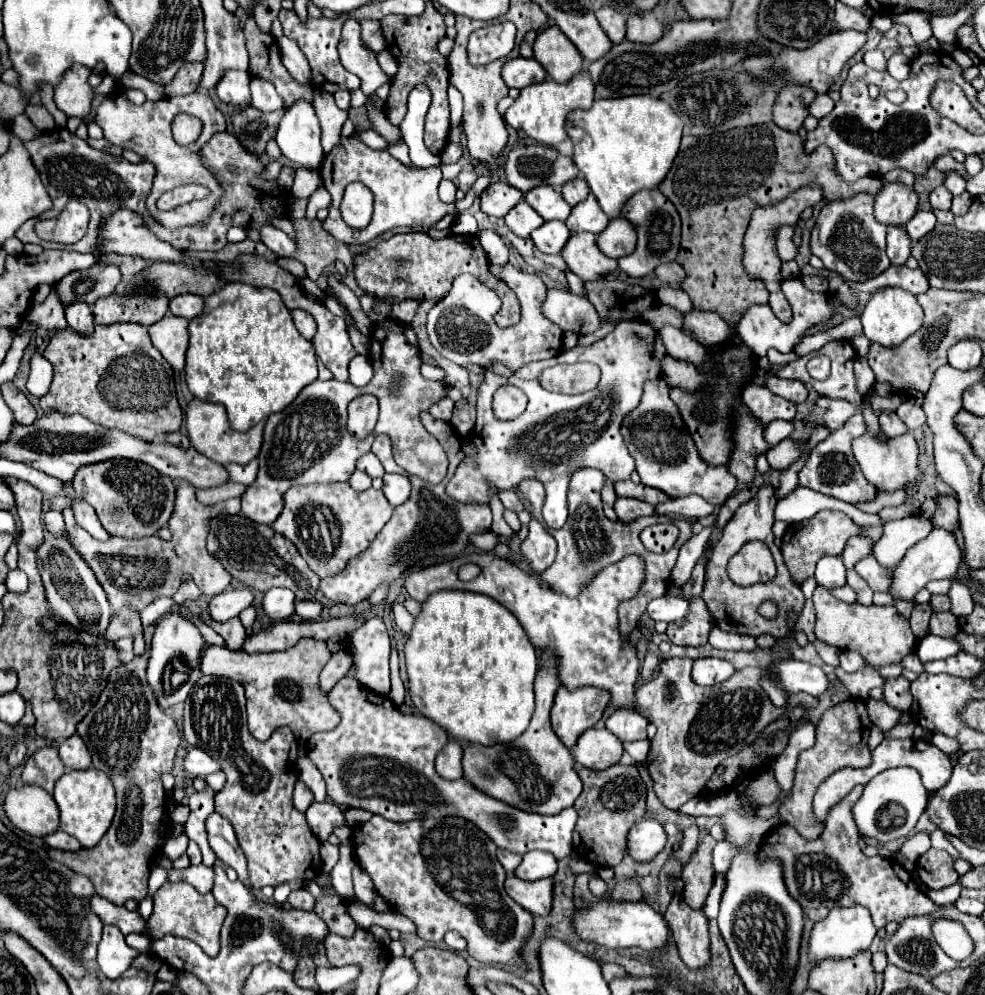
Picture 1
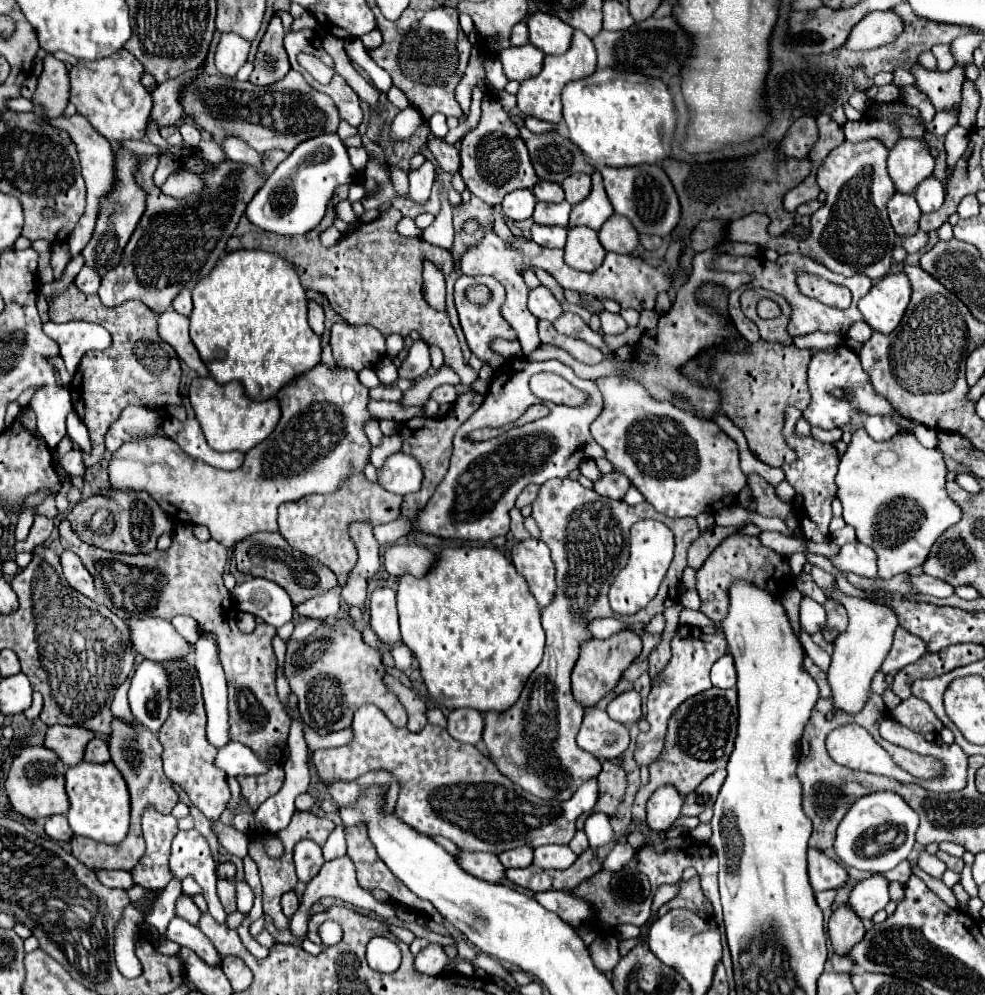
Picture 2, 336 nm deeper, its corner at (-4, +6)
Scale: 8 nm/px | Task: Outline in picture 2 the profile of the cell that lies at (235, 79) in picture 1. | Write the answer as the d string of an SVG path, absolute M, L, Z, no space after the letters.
M221 34L217 52L215 52L215 66L223 76L235 76L237 70L247 62L251 42L241 38L239 34Z

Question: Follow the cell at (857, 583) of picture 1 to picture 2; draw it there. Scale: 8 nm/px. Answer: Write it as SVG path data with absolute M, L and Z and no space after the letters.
M927 574L915 576L915 578L911 578L911 582L921 594L929 594L935 598L949 598L955 592L955 588L951 584L947 584L945 580L939 580L939 578L933 578Z

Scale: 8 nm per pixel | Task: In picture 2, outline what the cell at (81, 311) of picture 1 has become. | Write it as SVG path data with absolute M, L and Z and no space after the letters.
M83 266L81 272L79 272L77 278L75 278L75 284L77 284L79 290L85 292L85 294L95 294L95 292L99 290L99 282L101 282L99 274L97 274L93 268L89 268L89 266Z

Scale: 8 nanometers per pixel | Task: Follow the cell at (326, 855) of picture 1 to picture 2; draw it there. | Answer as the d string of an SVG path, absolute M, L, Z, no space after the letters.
M347 856L343 858L335 858L331 862L325 862L319 870L319 874L307 884L305 892L303 892L303 898L301 898L301 906L299 910L293 914L291 918L291 932L293 936L297 936L299 940L305 940L307 938L307 920L309 920L309 912L313 908L315 902L319 902L321 898L339 898L351 906L357 906L357 908L363 908L363 910L369 910L381 918L393 918L395 916L395 910L391 904L385 904L385 902L379 902L371 892L363 890L359 884L357 884L357 878L355 878L355 870L353 870L353 862L349 862Z

